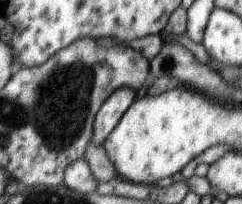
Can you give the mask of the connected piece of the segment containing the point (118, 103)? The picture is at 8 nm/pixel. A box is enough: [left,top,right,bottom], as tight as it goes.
[91,88,136,145]

